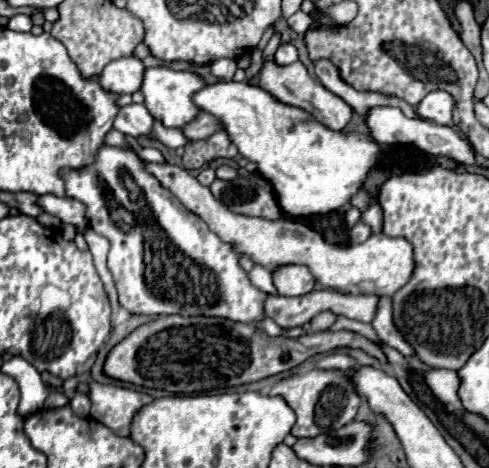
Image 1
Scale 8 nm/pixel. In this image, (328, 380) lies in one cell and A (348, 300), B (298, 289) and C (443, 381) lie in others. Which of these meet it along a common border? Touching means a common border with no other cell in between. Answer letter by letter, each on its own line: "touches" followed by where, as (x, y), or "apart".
A: apart
B: apart
C: apart

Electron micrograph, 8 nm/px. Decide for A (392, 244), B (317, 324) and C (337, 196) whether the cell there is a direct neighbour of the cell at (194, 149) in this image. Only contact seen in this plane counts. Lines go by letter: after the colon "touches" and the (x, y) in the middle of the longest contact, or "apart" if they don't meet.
A: touches (187, 168)
B: apart
C: touches (232, 141)

